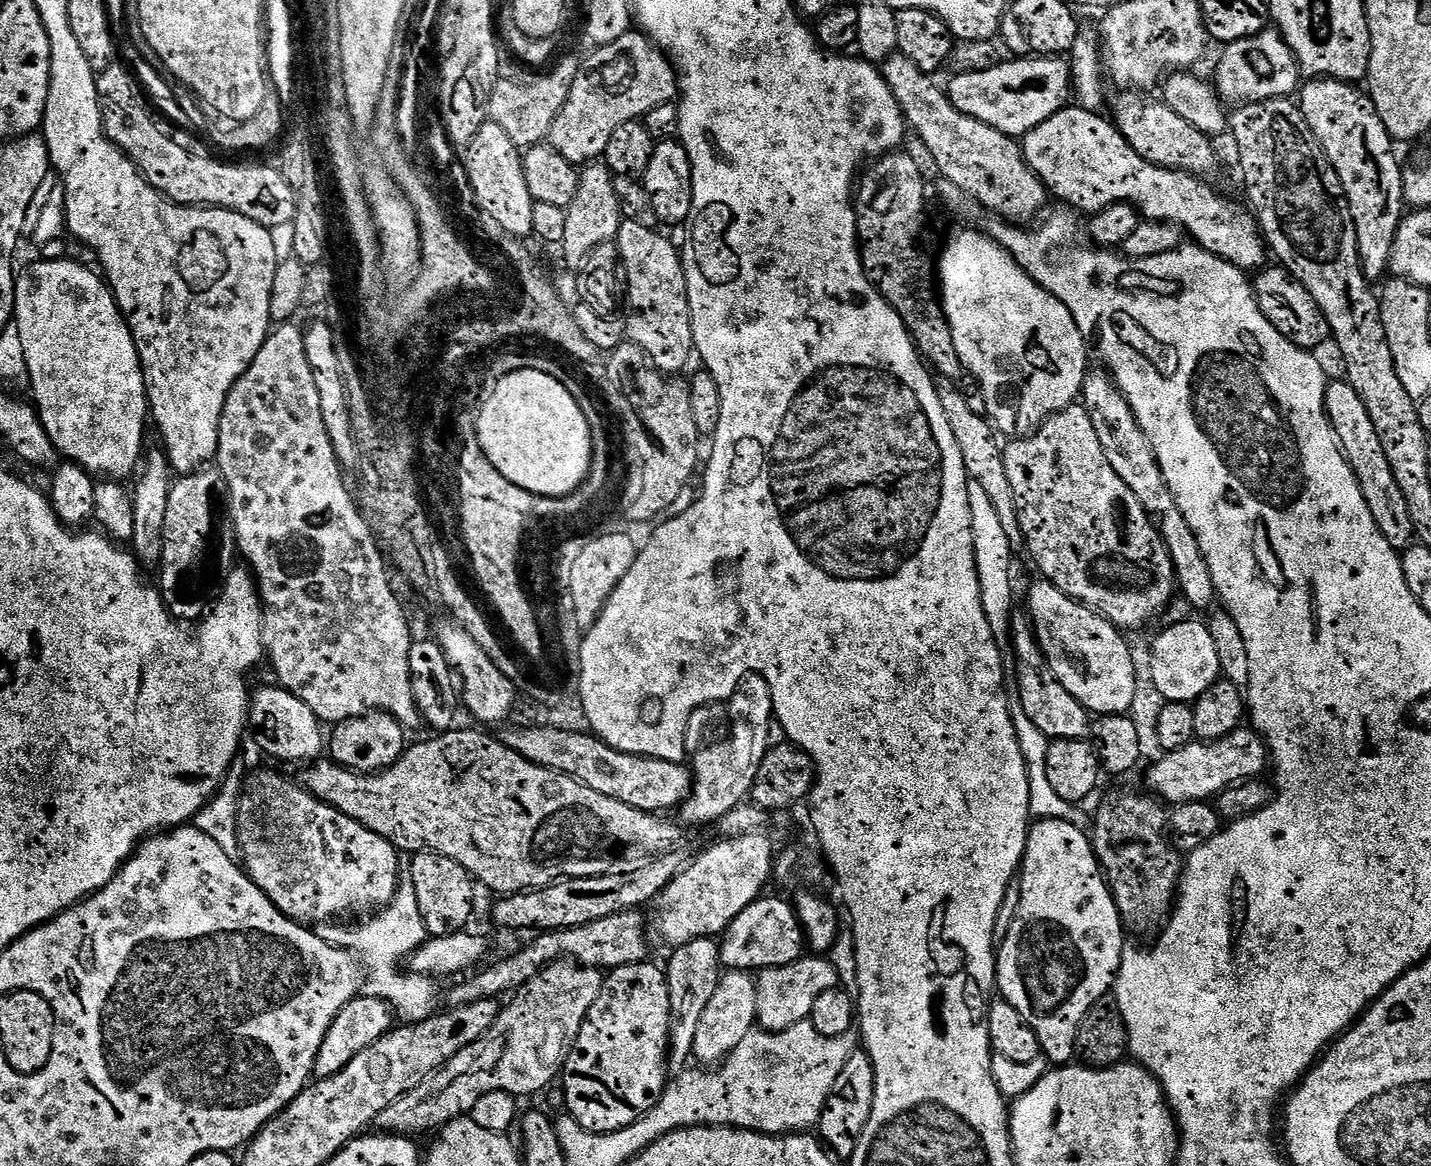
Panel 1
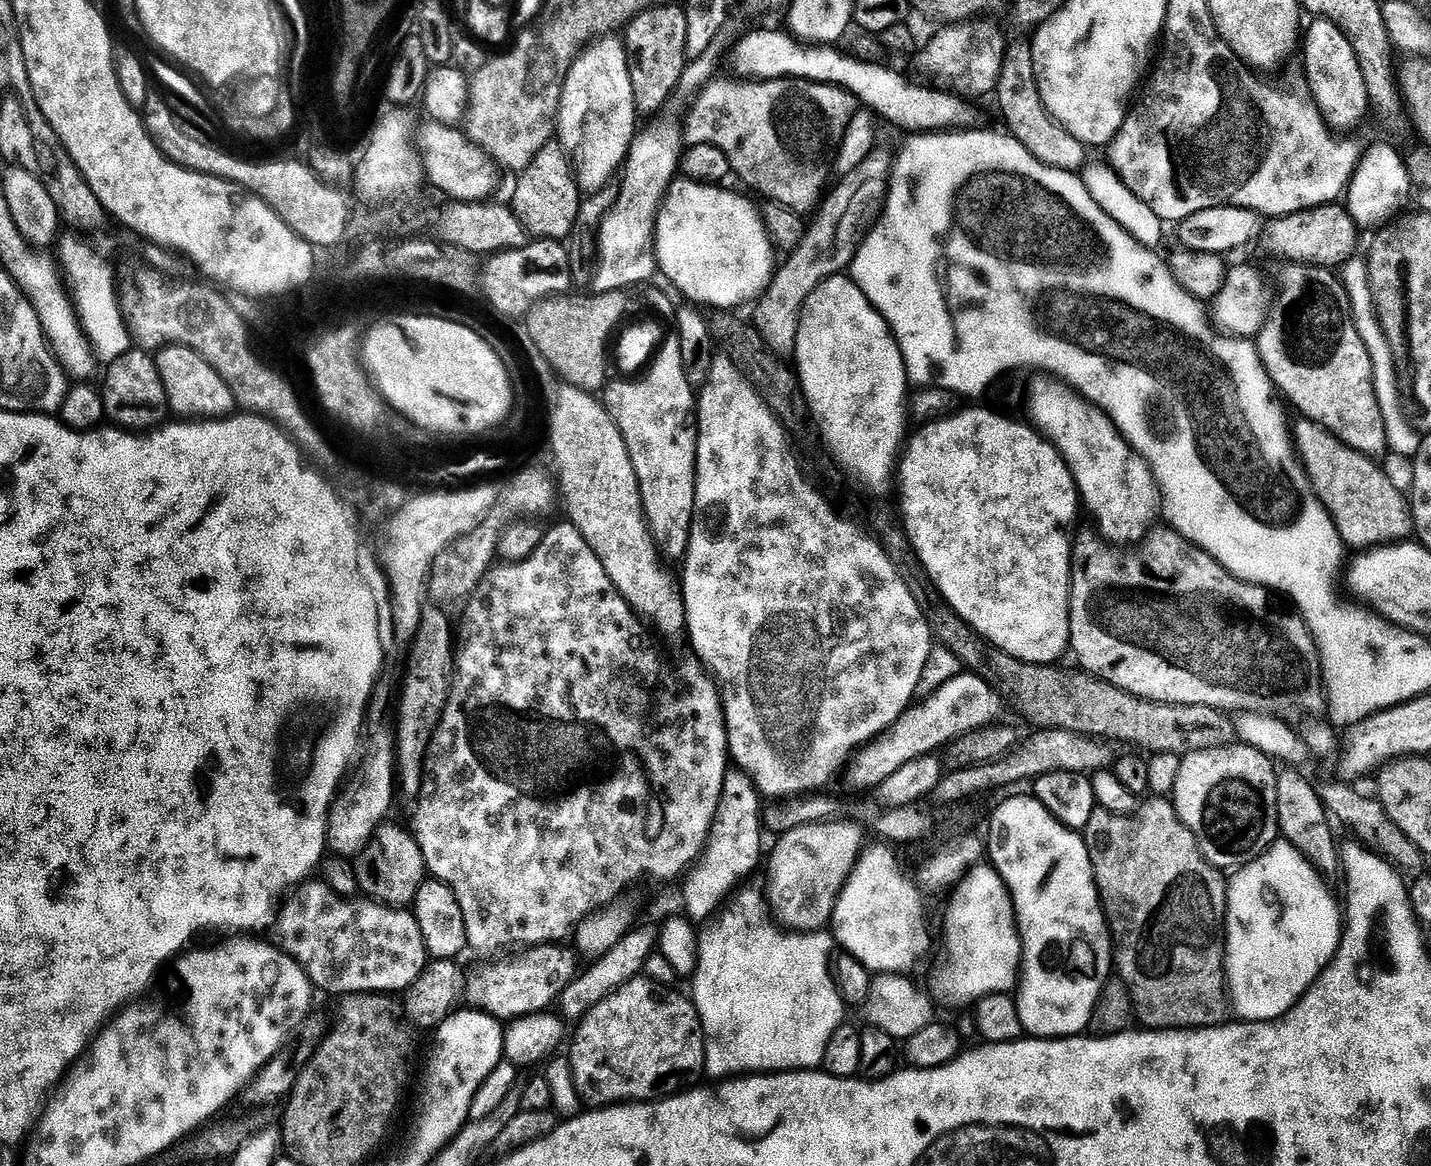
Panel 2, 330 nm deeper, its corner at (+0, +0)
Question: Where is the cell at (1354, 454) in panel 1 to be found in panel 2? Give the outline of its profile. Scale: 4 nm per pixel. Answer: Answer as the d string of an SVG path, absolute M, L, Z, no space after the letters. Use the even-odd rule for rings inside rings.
M1288 262L1283 266L1276 301L1271 301L1258 337L1260 360L1268 377L1303 419L1321 424L1364 456L1387 453L1370 354L1358 334L1343 279L1333 269L1314 264Z

